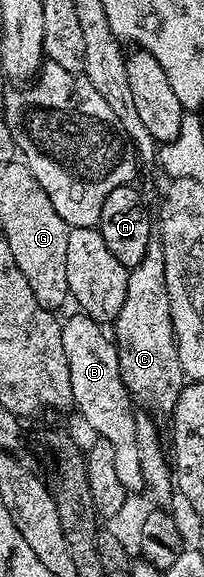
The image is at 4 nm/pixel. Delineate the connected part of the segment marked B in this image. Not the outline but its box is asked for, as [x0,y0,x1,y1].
[60,314,145,494]

